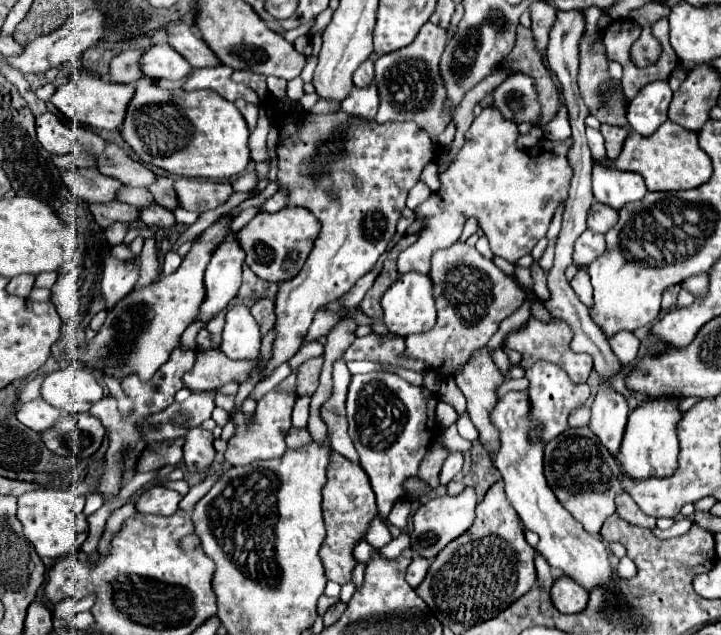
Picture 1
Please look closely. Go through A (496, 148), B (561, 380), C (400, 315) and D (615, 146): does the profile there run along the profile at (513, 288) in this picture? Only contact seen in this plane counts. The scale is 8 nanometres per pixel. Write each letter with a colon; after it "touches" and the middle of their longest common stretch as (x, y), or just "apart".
A: touches (438, 250)
B: apart
C: touches (435, 311)
D: apart

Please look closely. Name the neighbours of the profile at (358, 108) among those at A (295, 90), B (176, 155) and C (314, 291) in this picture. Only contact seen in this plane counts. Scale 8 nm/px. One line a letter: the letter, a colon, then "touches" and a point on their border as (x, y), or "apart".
A: apart
B: apart
C: touches (356, 117)

